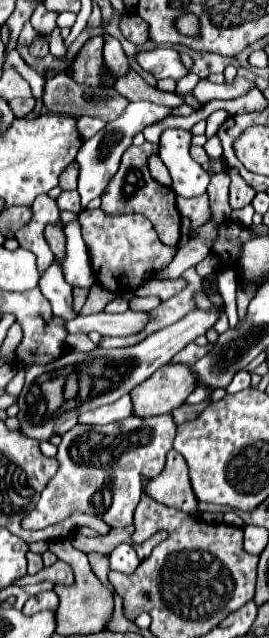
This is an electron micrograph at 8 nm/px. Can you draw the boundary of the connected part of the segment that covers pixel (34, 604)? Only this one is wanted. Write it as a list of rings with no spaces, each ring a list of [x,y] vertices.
[[[49,590],[49,592],[41,592],[41,594],[33,596],[33,598],[29,598],[29,600],[25,602],[25,606],[23,606],[21,612],[23,612],[25,616],[33,616],[33,614],[43,612],[43,610],[55,612],[57,608],[59,608],[59,598],[57,598],[57,594],[55,594],[53,590]]]

